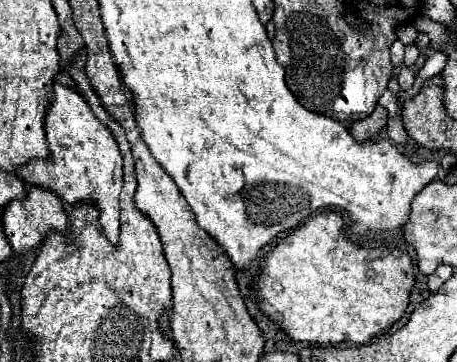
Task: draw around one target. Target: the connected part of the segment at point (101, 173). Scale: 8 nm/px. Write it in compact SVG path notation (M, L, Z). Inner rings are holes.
M53 83L53 101L45 113L45 135L49 157L33 159L27 165L17 167L19 179L47 187L57 193L65 203L79 201L97 203L105 235L115 245L119 237L119 193L123 187L123 159L111 131L93 115L85 99L71 87Z

